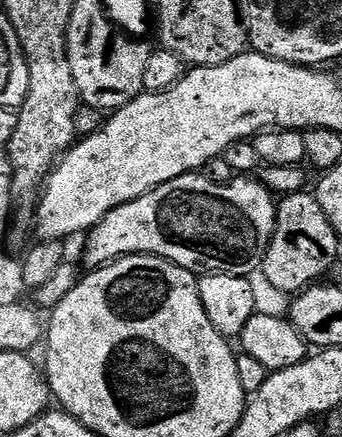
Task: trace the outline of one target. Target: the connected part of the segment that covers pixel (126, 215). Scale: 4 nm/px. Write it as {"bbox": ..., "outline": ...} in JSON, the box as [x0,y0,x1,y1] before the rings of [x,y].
{"bbox":[84,174,277,278],"outline":[[[200,174],[180,176],[158,188],[150,188],[147,194],[123,206],[115,206],[111,214],[90,228],[84,237],[84,267],[89,270],[106,268],[125,256],[161,256],[194,274],[249,278],[256,268],[258,271],[265,263],[277,221],[277,205],[273,193],[268,192],[256,178],[235,178],[230,184],[216,184],[207,182],[207,178]]]}

